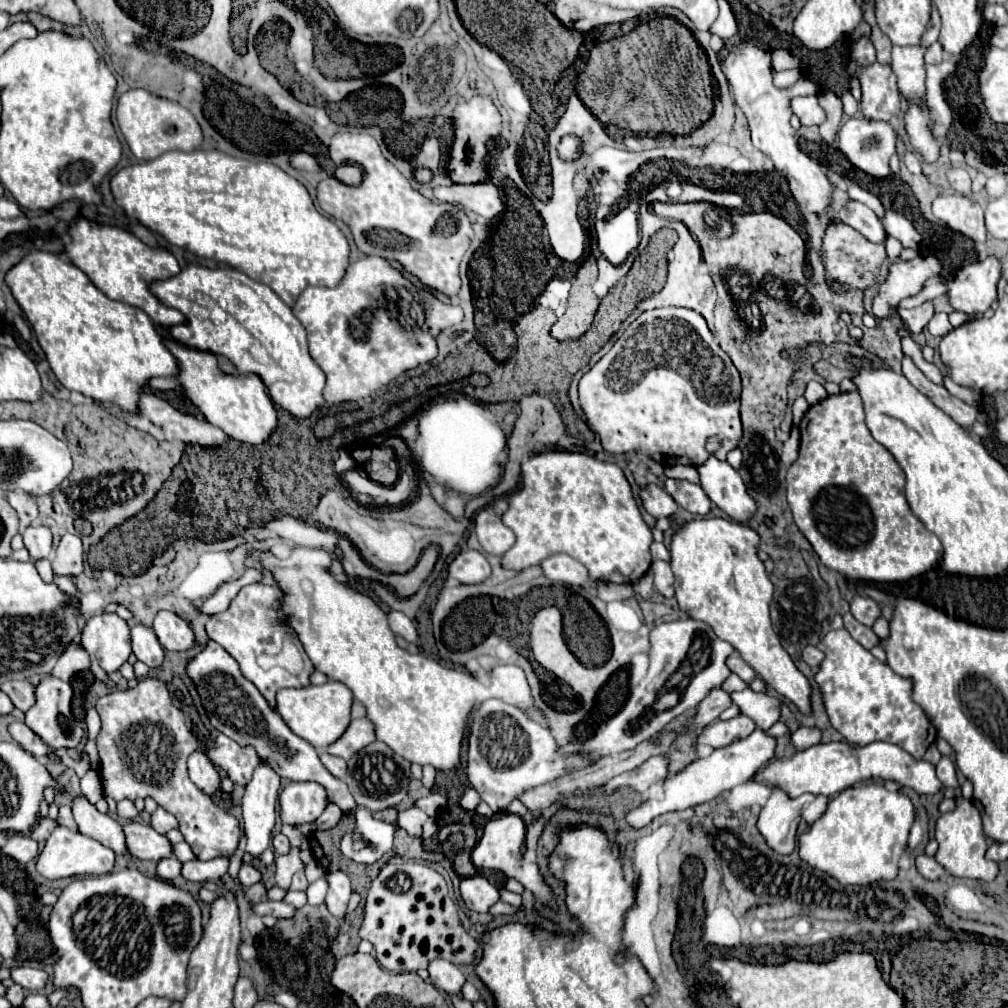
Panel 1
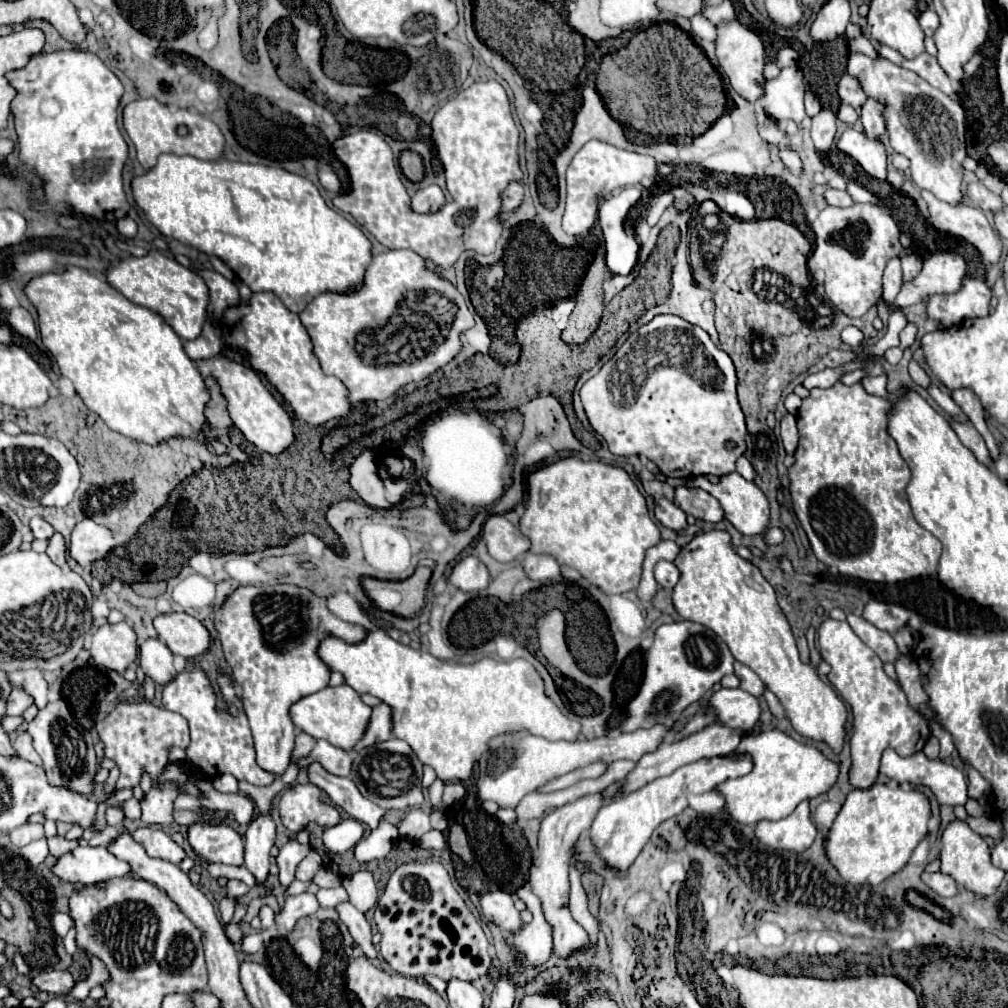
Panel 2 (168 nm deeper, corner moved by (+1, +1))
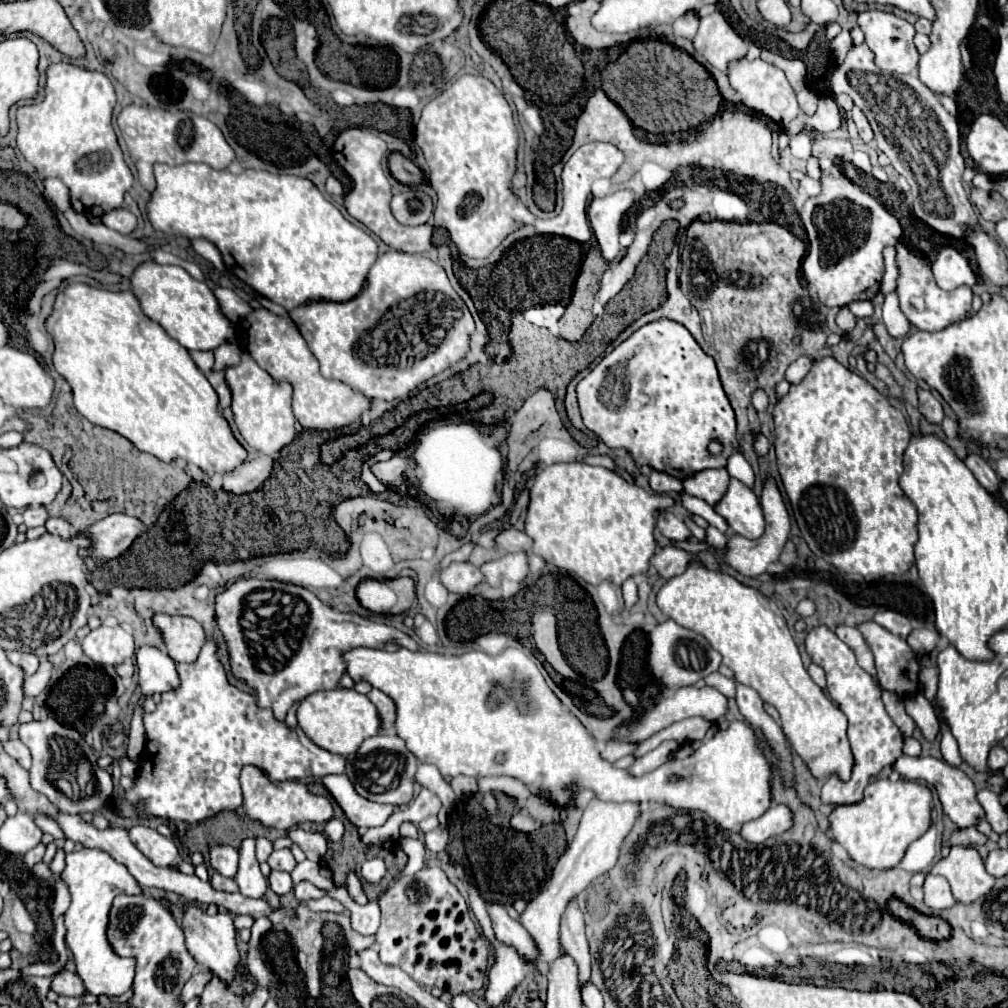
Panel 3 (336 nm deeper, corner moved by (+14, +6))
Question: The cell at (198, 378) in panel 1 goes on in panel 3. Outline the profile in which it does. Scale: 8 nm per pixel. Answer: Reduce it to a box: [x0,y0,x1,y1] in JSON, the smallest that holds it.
[226,352,296,454]

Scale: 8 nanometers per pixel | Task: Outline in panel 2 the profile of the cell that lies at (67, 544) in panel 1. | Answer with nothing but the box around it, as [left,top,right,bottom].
[69,519,127,567]

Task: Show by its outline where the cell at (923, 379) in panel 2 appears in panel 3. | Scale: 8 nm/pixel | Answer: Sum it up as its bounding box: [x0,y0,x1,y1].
[918,388,944,424]

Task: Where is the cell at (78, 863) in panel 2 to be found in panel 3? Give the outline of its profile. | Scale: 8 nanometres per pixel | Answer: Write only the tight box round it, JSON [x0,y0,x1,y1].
[62,848,142,996]

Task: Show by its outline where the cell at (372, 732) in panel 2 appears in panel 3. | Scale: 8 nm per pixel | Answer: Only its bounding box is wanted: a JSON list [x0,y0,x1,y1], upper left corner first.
[368,688,396,732]

